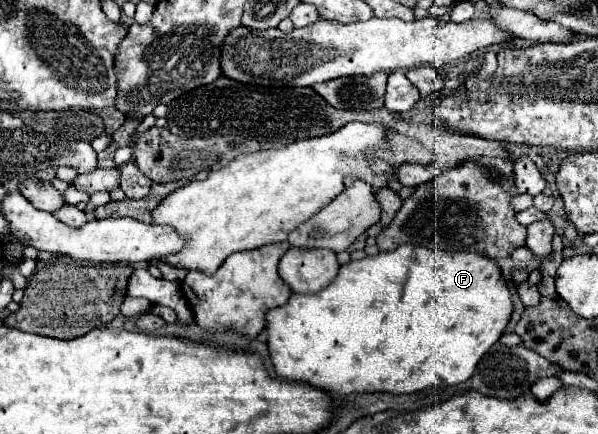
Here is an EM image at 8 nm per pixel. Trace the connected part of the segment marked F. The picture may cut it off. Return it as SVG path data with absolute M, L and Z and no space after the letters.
M400 245L394 251L380 251L378 255L368 255L358 261L350 261L340 267L340 273L336 281L332 281L326 289L312 293L312 295L300 295L294 293L290 301L284 307L276 307L268 311L268 347L270 357L274 363L274 371L278 377L286 381L304 381L314 387L334 391L338 397L346 397L350 393L414 393L428 387L446 387L446 385L458 385L464 383L476 369L478 361L488 353L488 349L502 337L504 329L510 323L514 305L512 305L512 293L508 289L508 283L502 275L500 265L496 259L488 259L484 255L476 255L470 251L434 251L424 249L416 245Z

